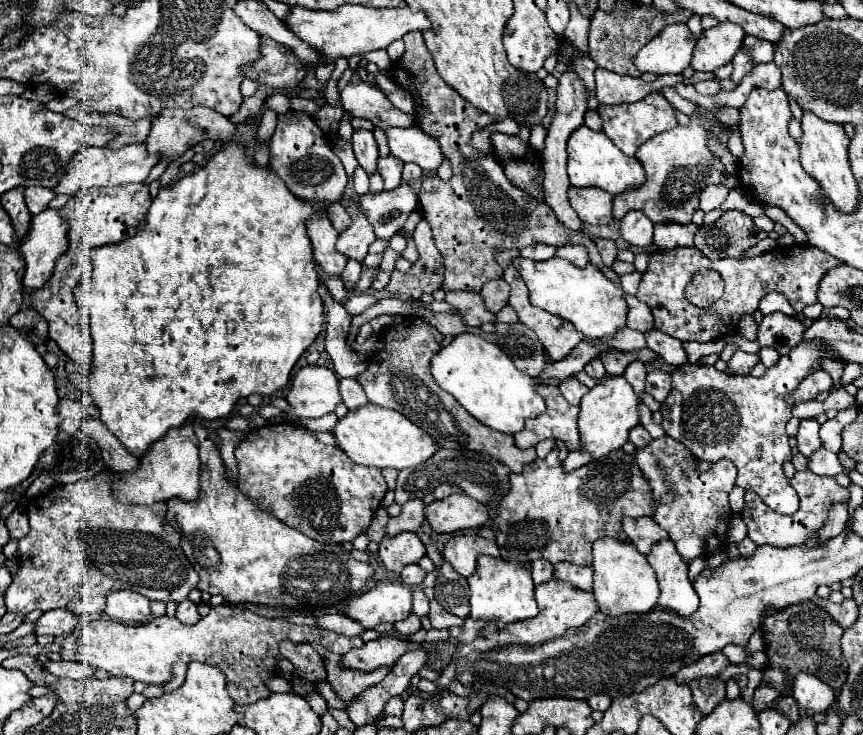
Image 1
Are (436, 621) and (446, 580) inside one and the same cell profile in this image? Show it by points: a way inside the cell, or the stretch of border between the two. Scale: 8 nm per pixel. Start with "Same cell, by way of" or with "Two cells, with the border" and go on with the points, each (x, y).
Two cells, with the border (434, 599), (447, 612), (450, 612), (451, 614), (455, 614), (455, 616), (460, 616), (461, 618), (465, 619)

